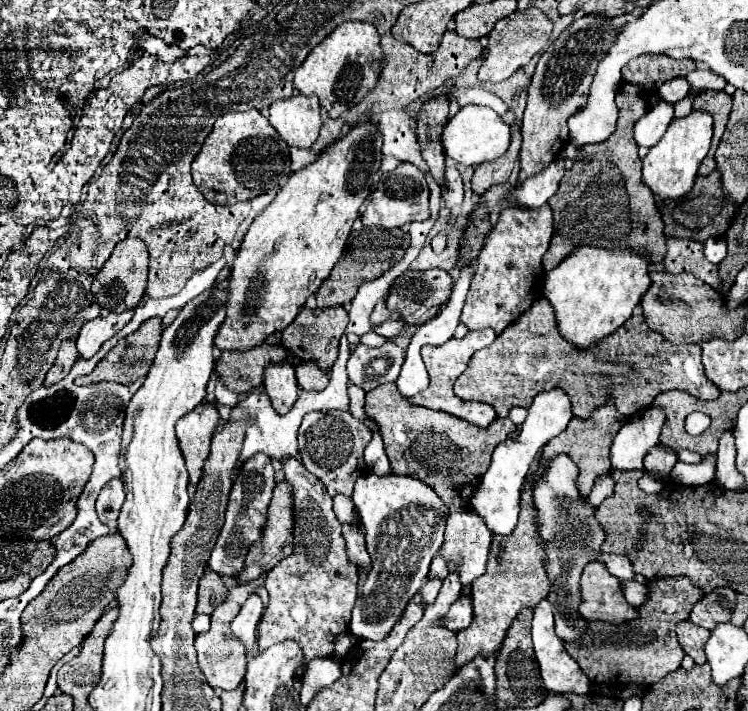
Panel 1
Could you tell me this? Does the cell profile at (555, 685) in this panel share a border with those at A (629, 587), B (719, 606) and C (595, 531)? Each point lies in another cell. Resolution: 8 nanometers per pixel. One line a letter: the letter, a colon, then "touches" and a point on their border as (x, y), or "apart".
A: apart
B: apart
C: touches (553, 619)

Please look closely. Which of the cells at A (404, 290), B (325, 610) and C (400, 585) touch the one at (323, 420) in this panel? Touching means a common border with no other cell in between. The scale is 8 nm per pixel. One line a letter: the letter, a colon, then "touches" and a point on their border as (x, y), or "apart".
A: apart
B: touches (315, 476)
C: touches (355, 480)

